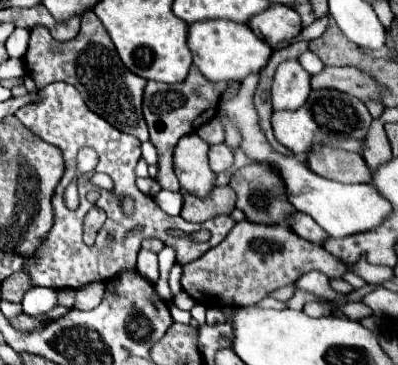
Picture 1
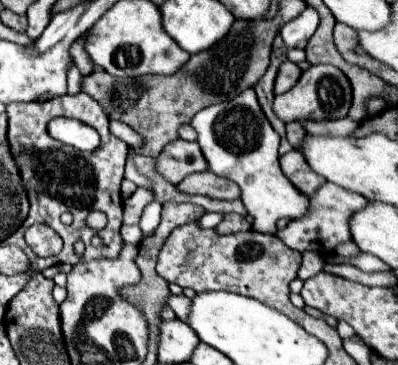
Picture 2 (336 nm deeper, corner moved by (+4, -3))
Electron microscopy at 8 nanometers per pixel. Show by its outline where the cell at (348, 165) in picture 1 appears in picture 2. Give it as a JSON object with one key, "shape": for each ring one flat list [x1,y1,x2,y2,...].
{"shape":[[291,150,289,154,281,156,279,162,281,162,281,170,291,180,291,184,297,186,307,196,311,196,323,182,327,182,323,176,315,174,309,168,309,164,307,164,307,160,305,160,301,150]]}

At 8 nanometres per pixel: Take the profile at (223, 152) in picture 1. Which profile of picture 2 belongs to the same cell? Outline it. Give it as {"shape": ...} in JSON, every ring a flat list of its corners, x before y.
{"shape":[[175,140,175,142,169,142,159,154,157,170,169,182,179,184,185,176,193,172,205,172,207,164,205,164,205,158,201,156,201,148,197,142]]}

